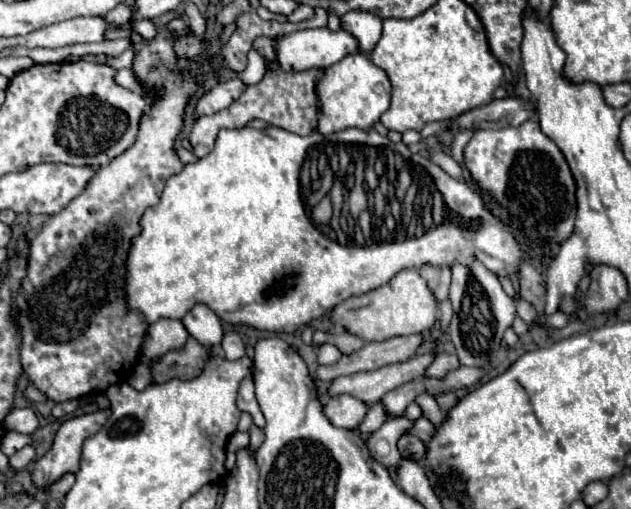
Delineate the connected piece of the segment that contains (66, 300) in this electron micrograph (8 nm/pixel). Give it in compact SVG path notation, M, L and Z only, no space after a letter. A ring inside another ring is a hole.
M164 27L158 29L158 37L152 43L144 43L140 55L134 57L132 69L136 77L146 85L146 91L152 95L158 93L160 97L152 105L150 115L142 117L136 143L124 151L124 155L112 159L110 165L100 167L82 195L72 199L64 211L52 215L30 241L28 275L24 277L22 291L16 299L16 307L20 311L18 323L22 327L20 357L24 373L54 403L80 399L88 393L102 393L110 385L128 381L134 365L140 359L140 349L148 325L140 313L128 311L124 301L126 251L130 249L130 239L140 233L138 221L144 211L158 203L168 177L180 173L184 167L174 153L174 141L182 129L182 113L186 101L196 91L194 77L210 69L206 61L198 61L202 51L204 43L198 41L192 33L180 39L172 39ZM174 69L180 69L184 75L174 77Z

